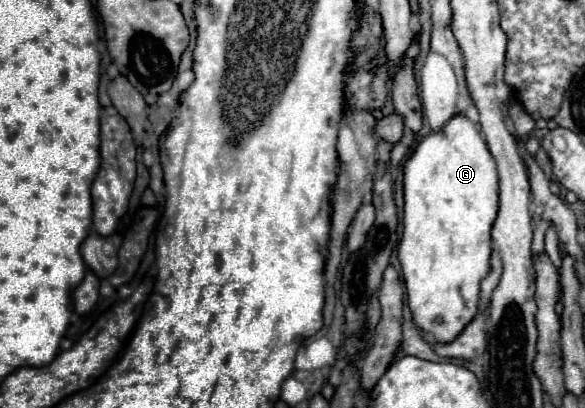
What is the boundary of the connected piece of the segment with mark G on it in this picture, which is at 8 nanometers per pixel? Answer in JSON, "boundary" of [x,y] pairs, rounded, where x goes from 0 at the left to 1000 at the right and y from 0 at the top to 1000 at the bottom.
{"boundary":[[[774,282],[750,321],[726,331],[689,404],[689,586],[679,625],[689,659],[709,797],[747,841],[768,841],[815,772],[819,694],[839,664],[839,551],[850,527],[850,419],[819,316],[795,282]]]}

